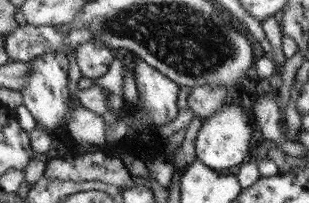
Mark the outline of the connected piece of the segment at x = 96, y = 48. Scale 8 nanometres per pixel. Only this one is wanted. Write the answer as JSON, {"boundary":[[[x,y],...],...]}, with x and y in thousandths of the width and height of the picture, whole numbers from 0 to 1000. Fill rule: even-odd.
{"boundary":[[[317,187],[259,217],[243,241],[243,266],[265,379],[285,379],[294,394],[330,379],[379,271],[362,256],[362,241],[330,222]]]}

